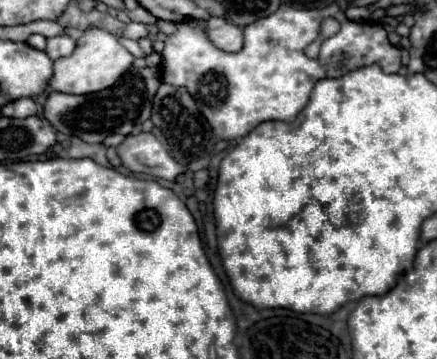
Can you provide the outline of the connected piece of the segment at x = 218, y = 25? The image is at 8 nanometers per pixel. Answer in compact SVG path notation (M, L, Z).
M220 17L208 19L208 37L222 51L232 51L232 53L240 51L242 43L244 43L242 31L244 31L244 27L234 27Z

